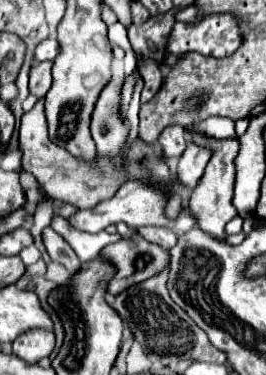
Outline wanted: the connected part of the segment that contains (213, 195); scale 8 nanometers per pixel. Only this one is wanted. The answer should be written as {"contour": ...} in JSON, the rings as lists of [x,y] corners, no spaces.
{"contour":[[[193,134],[193,142],[201,142],[201,146],[213,146],[213,158],[209,160],[205,174],[201,176],[201,180],[197,182],[197,186],[191,192],[191,200],[189,200],[189,210],[193,214],[193,218],[197,220],[197,226],[207,232],[209,236],[217,238],[217,240],[225,240],[225,224],[237,216],[237,210],[233,208],[233,184],[235,184],[235,156],[239,150],[239,142],[237,140],[213,140],[213,138],[205,138],[199,134]]]}

